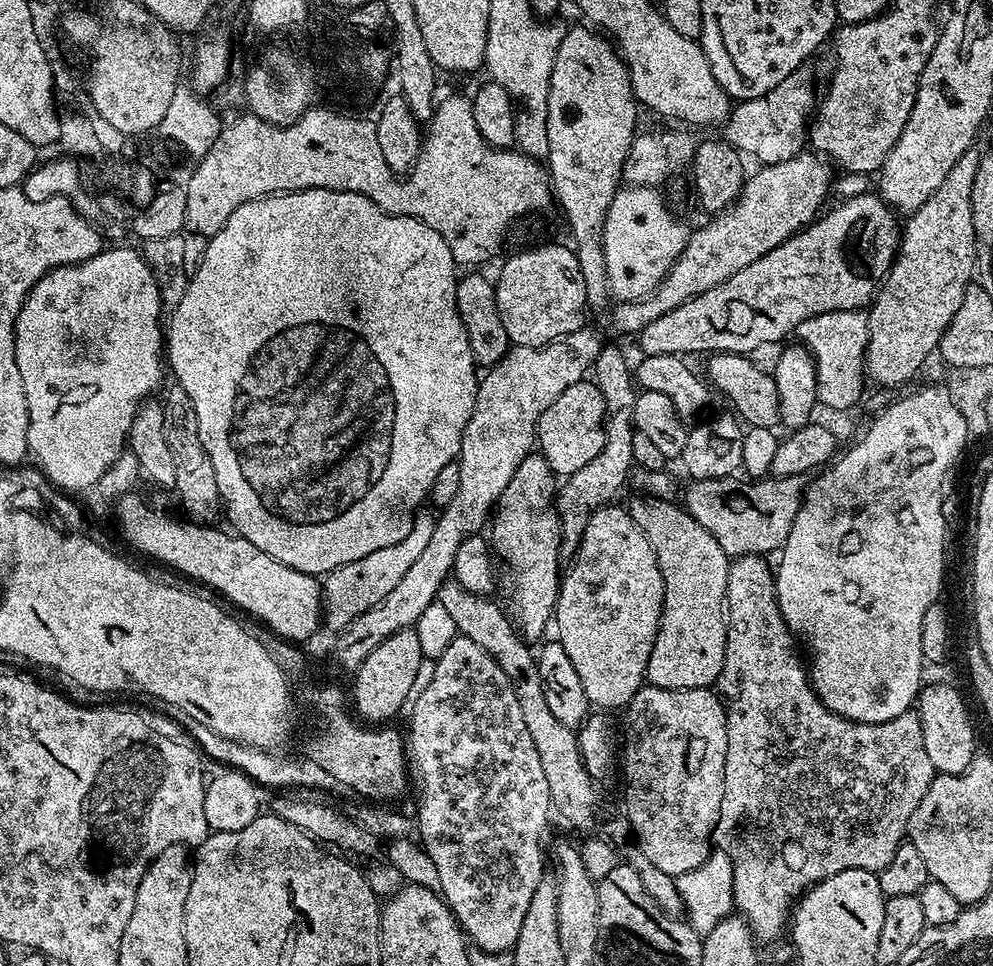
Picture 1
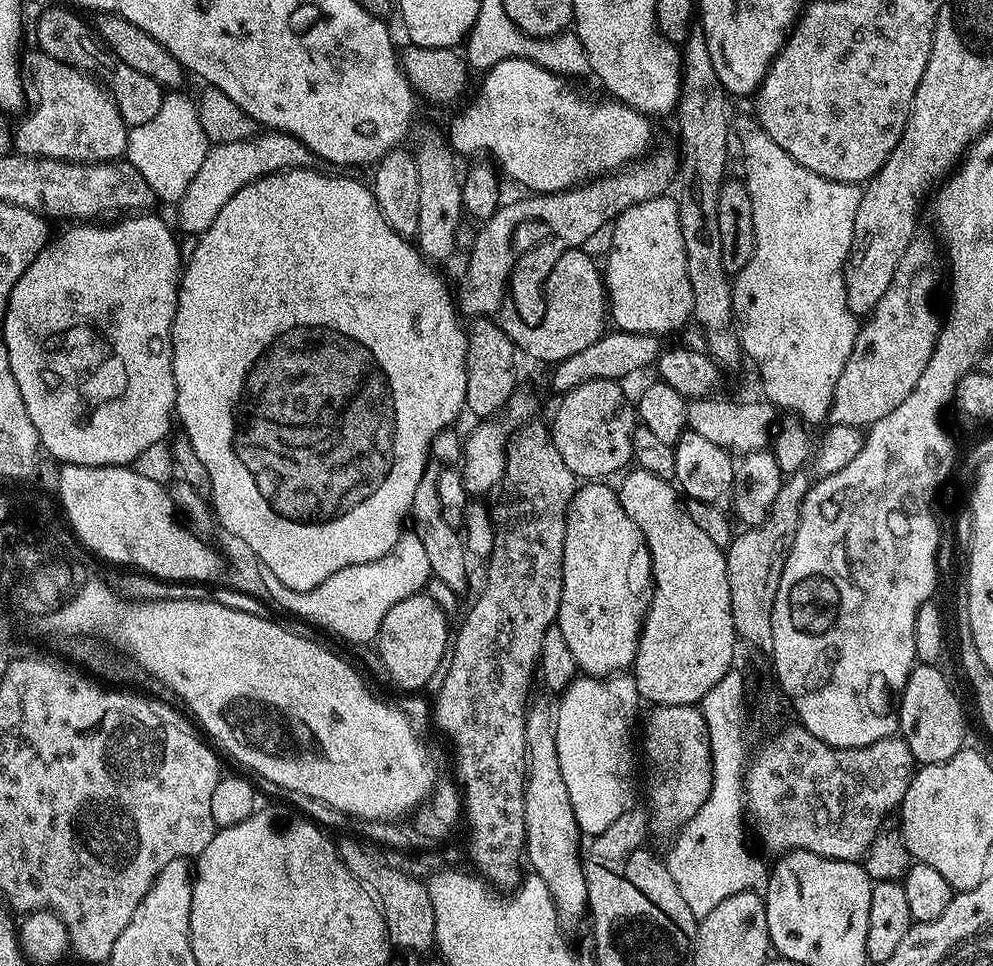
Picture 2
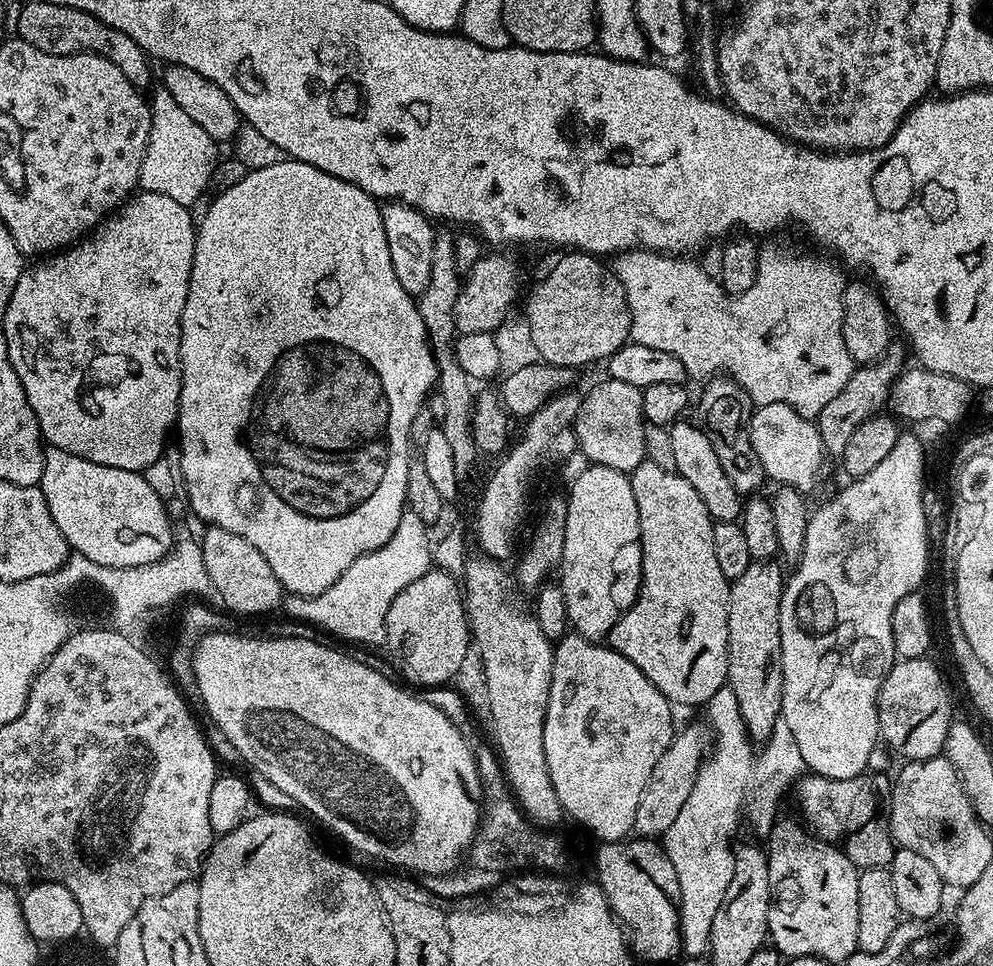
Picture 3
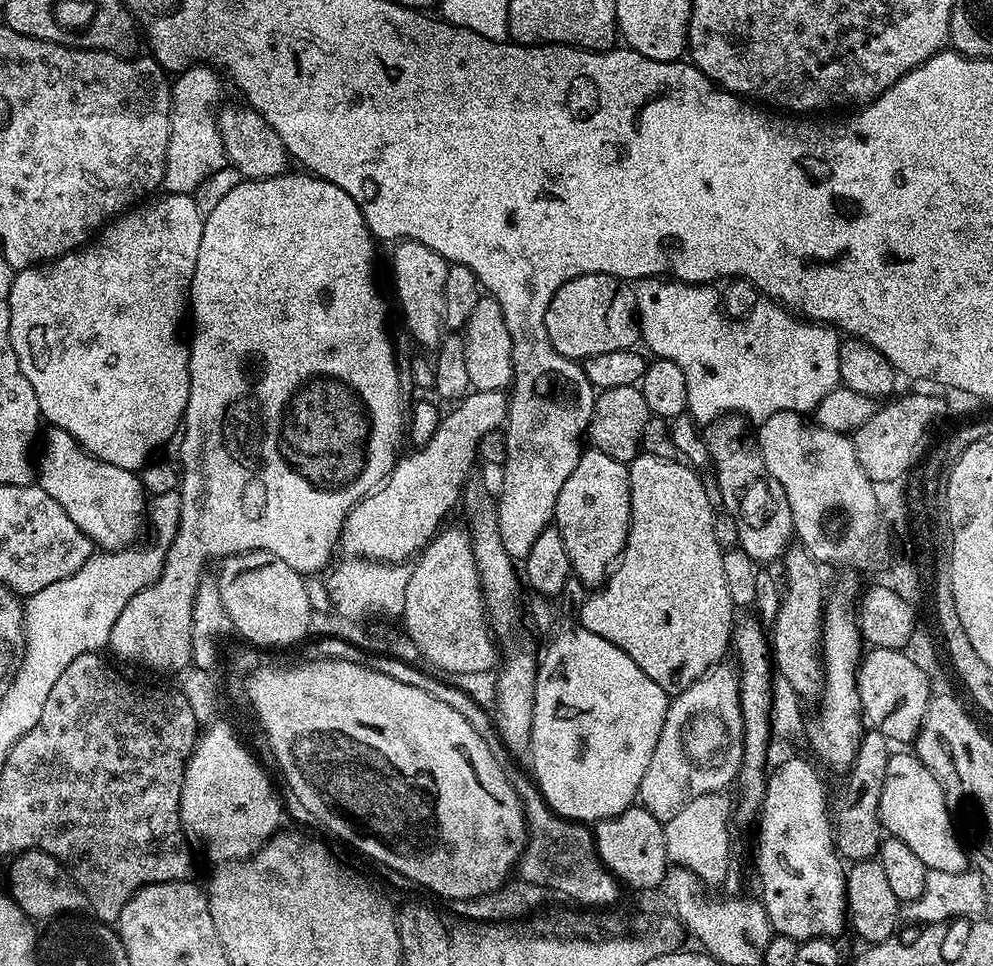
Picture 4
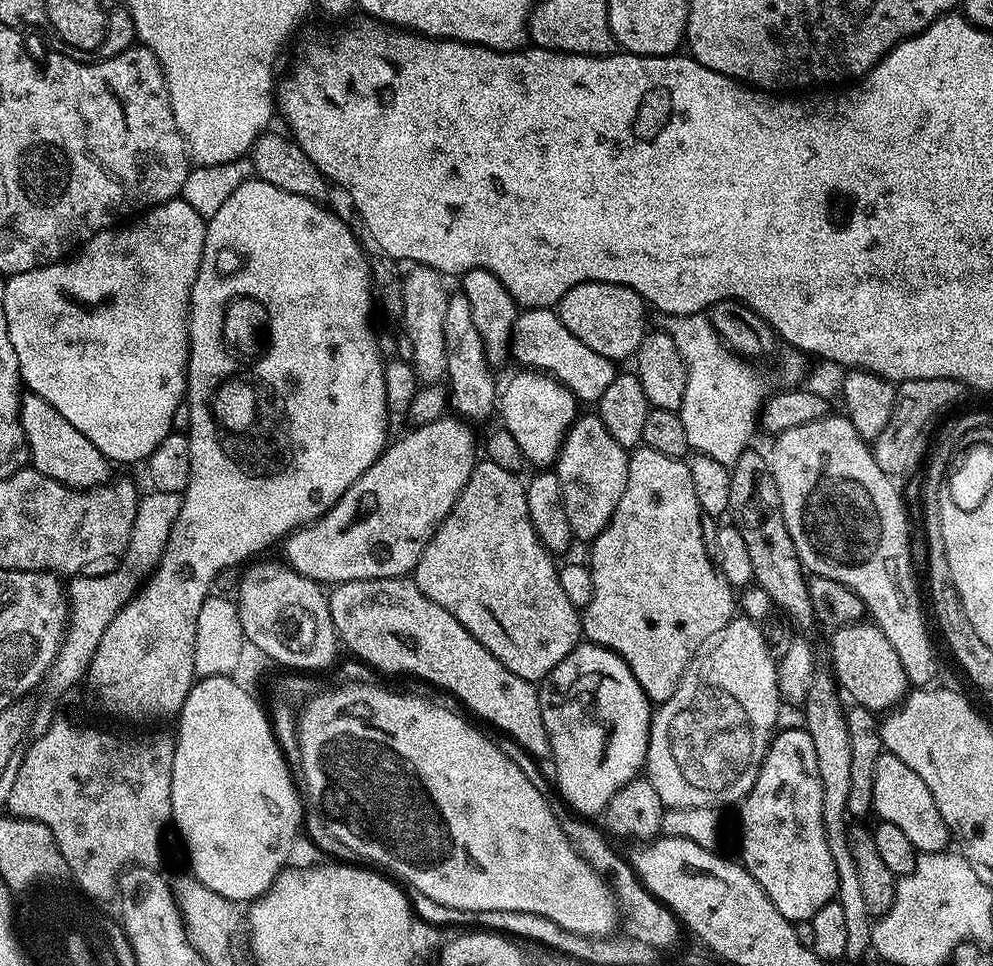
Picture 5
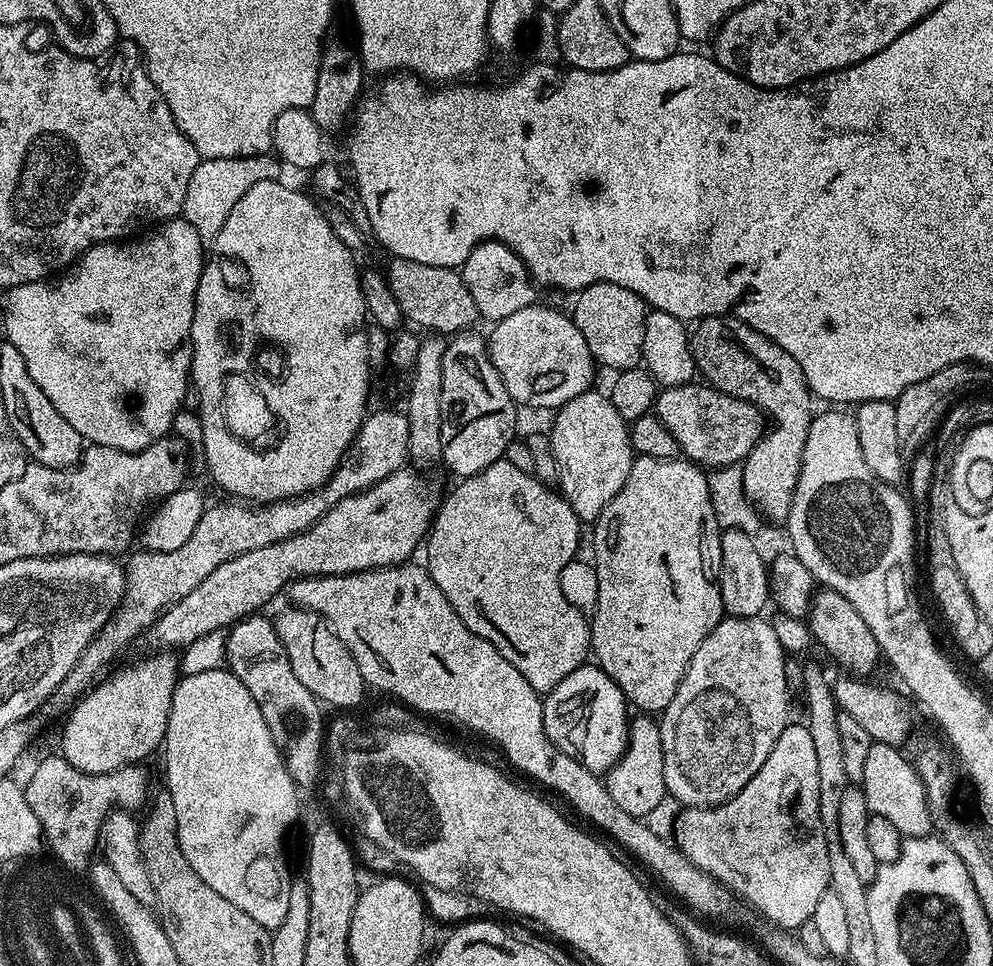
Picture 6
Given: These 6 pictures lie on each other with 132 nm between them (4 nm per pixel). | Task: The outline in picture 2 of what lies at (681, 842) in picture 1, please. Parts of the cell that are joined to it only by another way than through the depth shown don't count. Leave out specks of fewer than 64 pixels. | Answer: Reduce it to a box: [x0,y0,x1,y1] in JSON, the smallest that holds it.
[642,704,712,837]

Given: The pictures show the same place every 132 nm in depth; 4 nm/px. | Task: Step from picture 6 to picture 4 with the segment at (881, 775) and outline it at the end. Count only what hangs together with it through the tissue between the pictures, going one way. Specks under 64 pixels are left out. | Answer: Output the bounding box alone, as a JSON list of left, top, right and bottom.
[880,750,970,874]

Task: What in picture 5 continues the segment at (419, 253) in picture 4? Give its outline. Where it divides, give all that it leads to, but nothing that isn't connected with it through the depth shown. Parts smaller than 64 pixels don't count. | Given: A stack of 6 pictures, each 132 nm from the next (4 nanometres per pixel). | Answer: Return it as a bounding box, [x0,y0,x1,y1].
[402,264,450,385]

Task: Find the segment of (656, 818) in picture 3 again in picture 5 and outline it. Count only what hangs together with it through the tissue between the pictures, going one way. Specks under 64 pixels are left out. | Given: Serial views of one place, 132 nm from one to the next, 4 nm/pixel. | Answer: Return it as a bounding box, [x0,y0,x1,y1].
[646,615,782,809]

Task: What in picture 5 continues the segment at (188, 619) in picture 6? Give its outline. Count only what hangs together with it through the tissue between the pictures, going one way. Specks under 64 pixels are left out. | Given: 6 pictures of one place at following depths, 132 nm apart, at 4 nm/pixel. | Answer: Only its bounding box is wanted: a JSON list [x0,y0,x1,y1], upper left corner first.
[282,414,478,586]

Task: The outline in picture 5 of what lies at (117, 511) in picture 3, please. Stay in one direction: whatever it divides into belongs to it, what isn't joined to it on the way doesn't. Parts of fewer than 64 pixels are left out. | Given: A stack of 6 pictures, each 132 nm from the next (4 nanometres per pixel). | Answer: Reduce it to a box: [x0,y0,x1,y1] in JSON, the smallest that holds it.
[20,394,110,490]

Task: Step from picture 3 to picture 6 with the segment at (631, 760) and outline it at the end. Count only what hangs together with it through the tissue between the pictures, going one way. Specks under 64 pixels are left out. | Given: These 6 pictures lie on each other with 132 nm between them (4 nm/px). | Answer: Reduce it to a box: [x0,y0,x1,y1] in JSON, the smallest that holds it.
[543,662,630,774]

